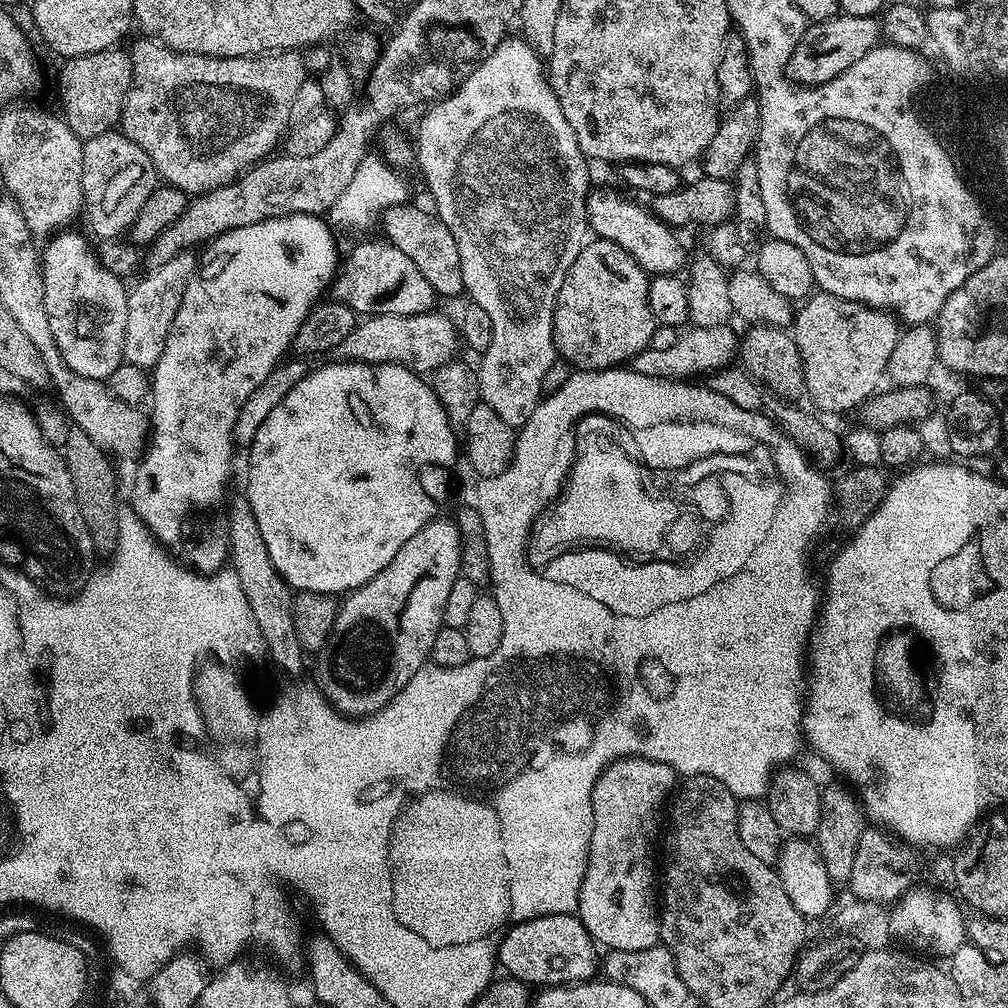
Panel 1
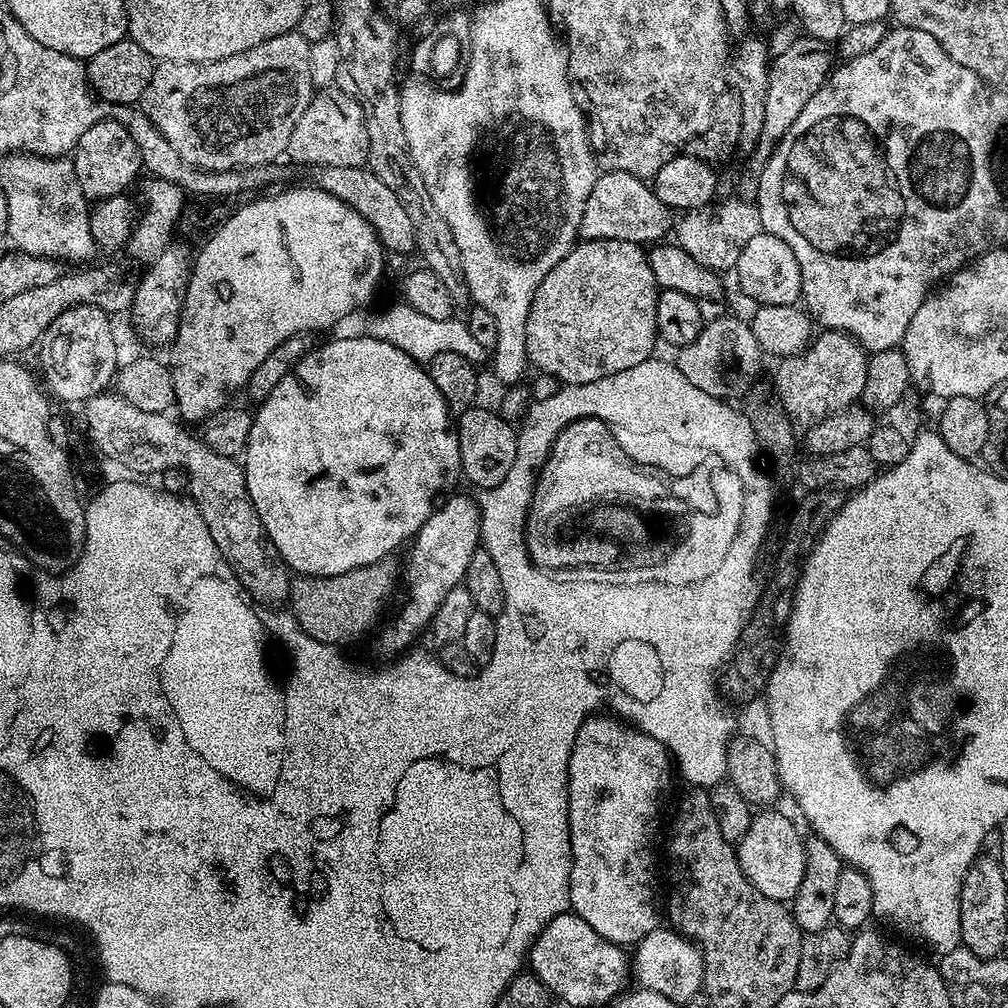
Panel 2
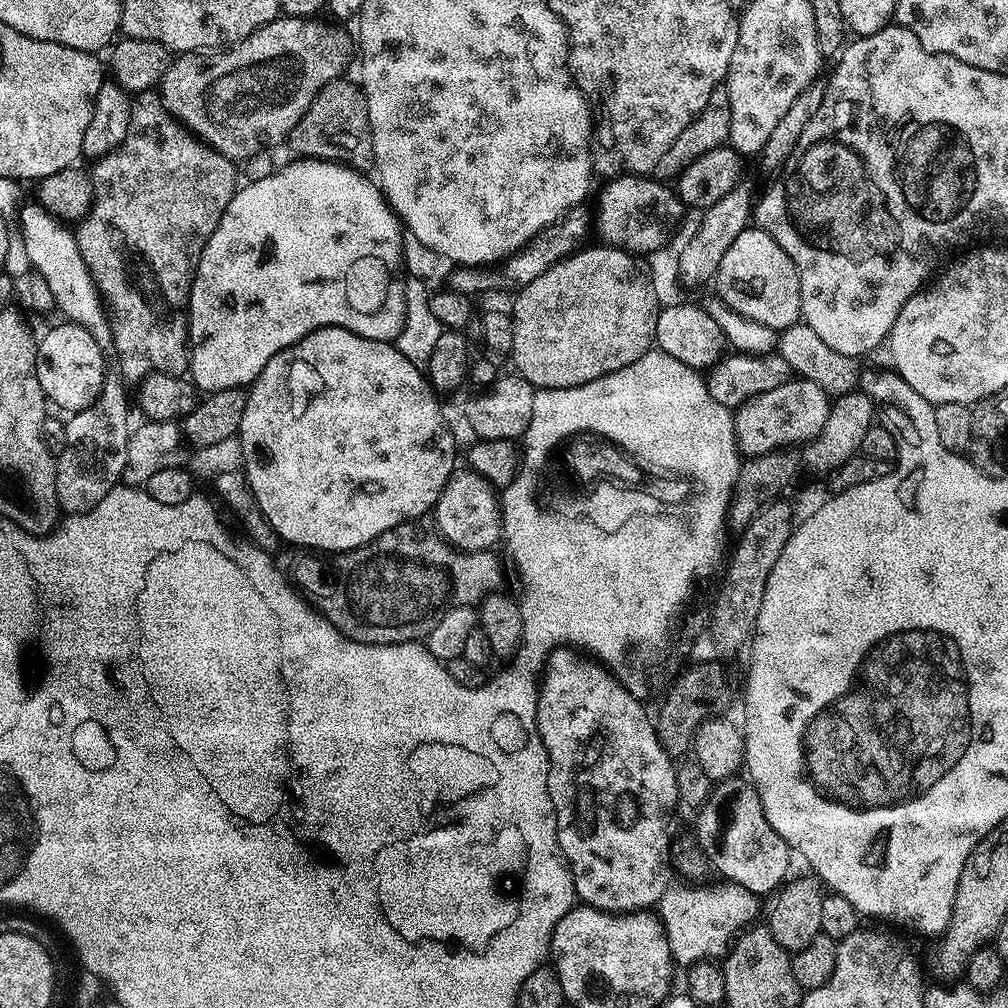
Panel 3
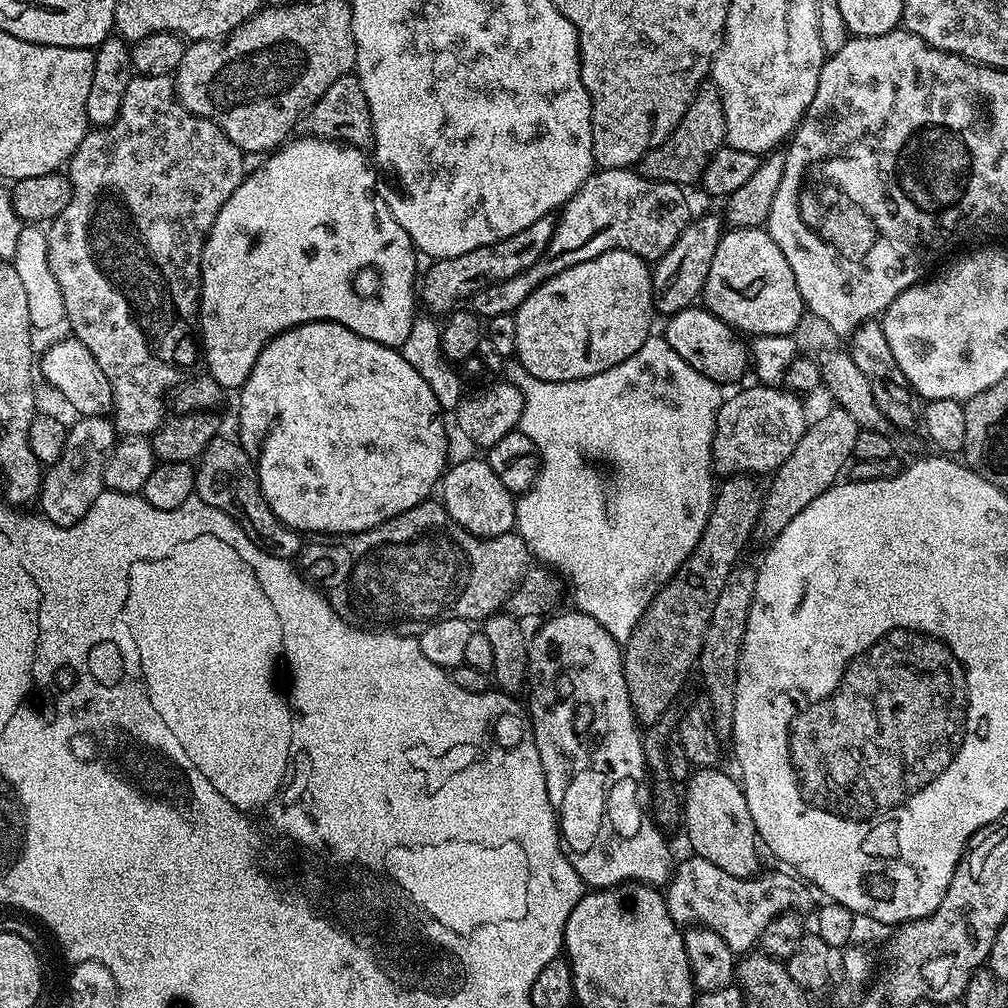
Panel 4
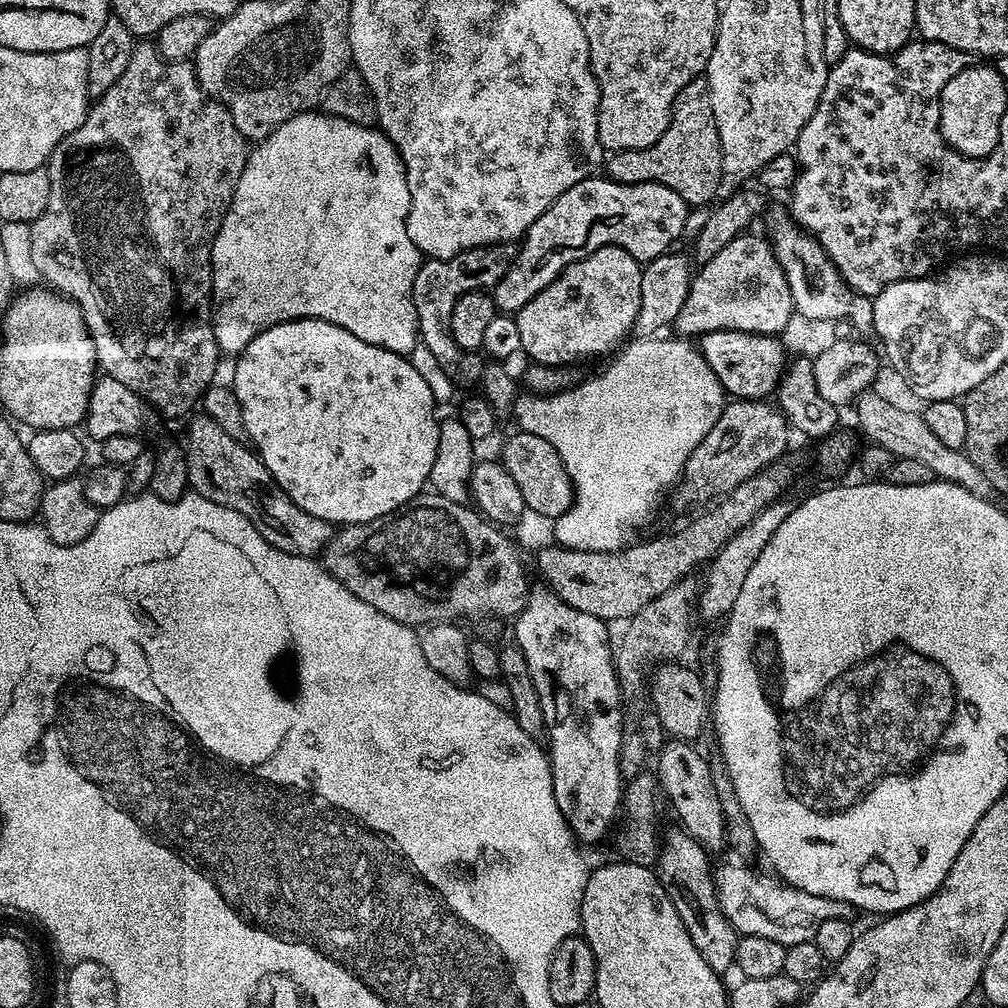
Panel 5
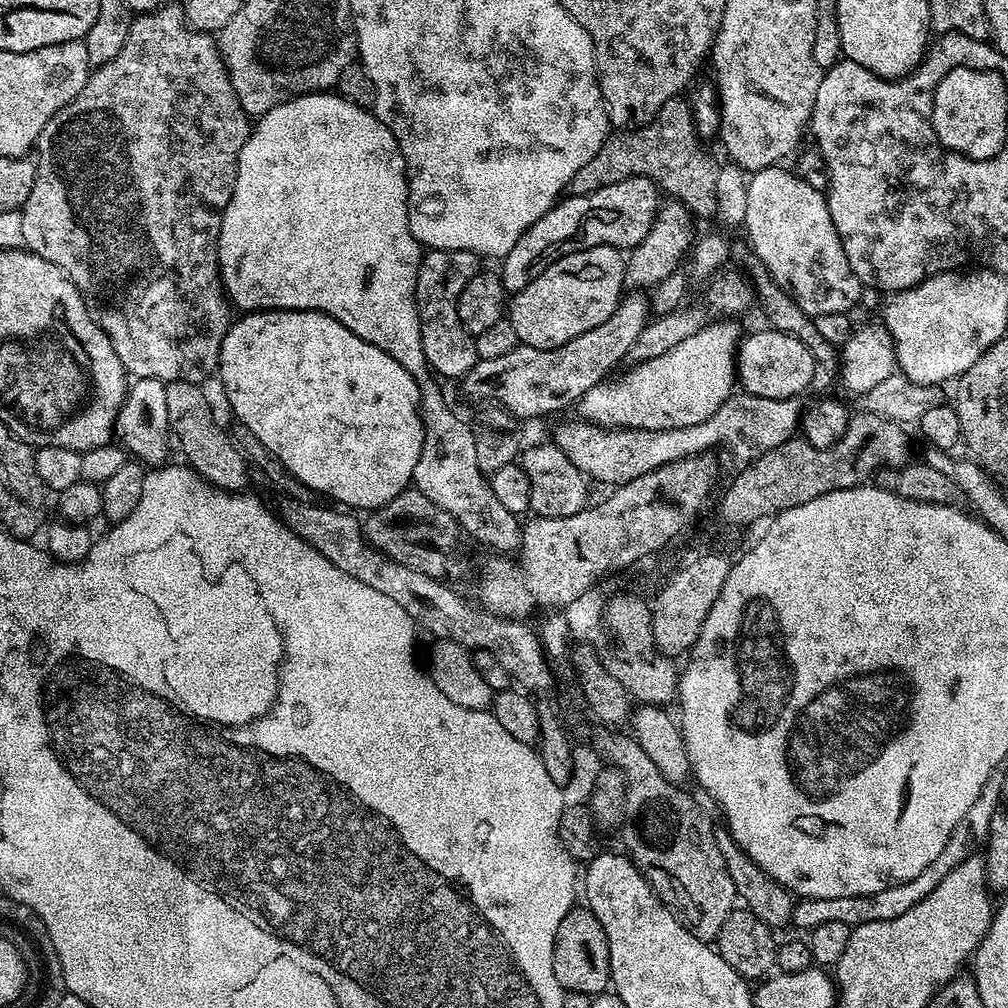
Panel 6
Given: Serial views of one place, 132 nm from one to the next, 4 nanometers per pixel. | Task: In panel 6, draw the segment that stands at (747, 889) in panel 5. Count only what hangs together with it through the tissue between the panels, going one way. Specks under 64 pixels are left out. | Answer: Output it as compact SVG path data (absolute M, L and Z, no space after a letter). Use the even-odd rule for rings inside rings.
M994 774L988 779L986 786L982 786L982 794L978 794L978 798L974 798L974 806L970 806L966 818L962 818L962 822L958 822L954 834L950 834L942 854L938 854L938 858L934 858L934 862L930 862L930 866L926 866L926 870L922 870L922 874L918 874L918 878L901 884L891 884L886 890L878 890L878 894L869 896L830 898L829 900L826 898L801 899L794 908L795 923L797 925L800 923L804 930L811 930L822 926L822 922L846 922L855 926L866 922L886 922L886 918L898 918L898 914L906 914L906 910L910 910L910 906L918 906L918 902L922 902L959 863L977 851L976 843L979 840L981 843L987 837L990 818L994 818L994 810L998 806L999 797L1000 776Z

